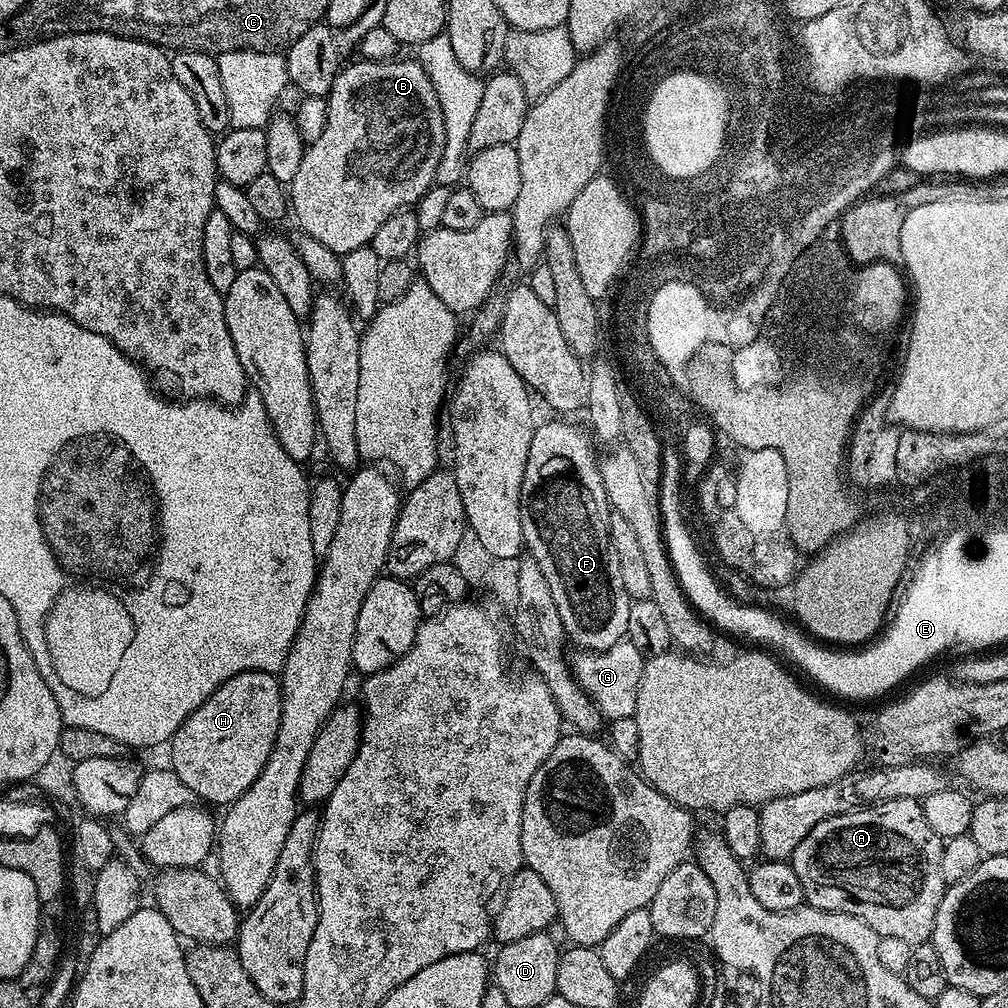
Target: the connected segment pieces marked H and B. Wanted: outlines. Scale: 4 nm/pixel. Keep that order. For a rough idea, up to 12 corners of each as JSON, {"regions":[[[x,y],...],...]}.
{"regions":[[[239,672],[170,741],[193,797],[233,804],[262,774],[280,681]],[[416,58],[337,71],[290,183],[335,256],[420,203],[442,109]]]}

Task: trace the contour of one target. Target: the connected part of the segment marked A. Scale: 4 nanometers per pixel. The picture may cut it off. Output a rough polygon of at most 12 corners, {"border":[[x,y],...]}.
{"border":[[921,801],[818,822],[811,907],[927,944],[946,887]]}

